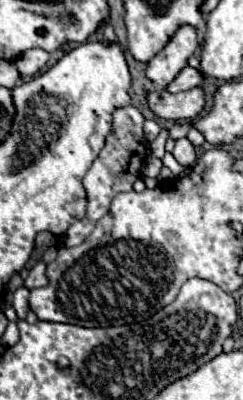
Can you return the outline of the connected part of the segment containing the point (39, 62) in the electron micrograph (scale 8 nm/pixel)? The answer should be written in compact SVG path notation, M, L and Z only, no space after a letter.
M30 49L16 59L16 67L22 73L22 77L32 77L46 65L46 61L48 61L48 51Z

